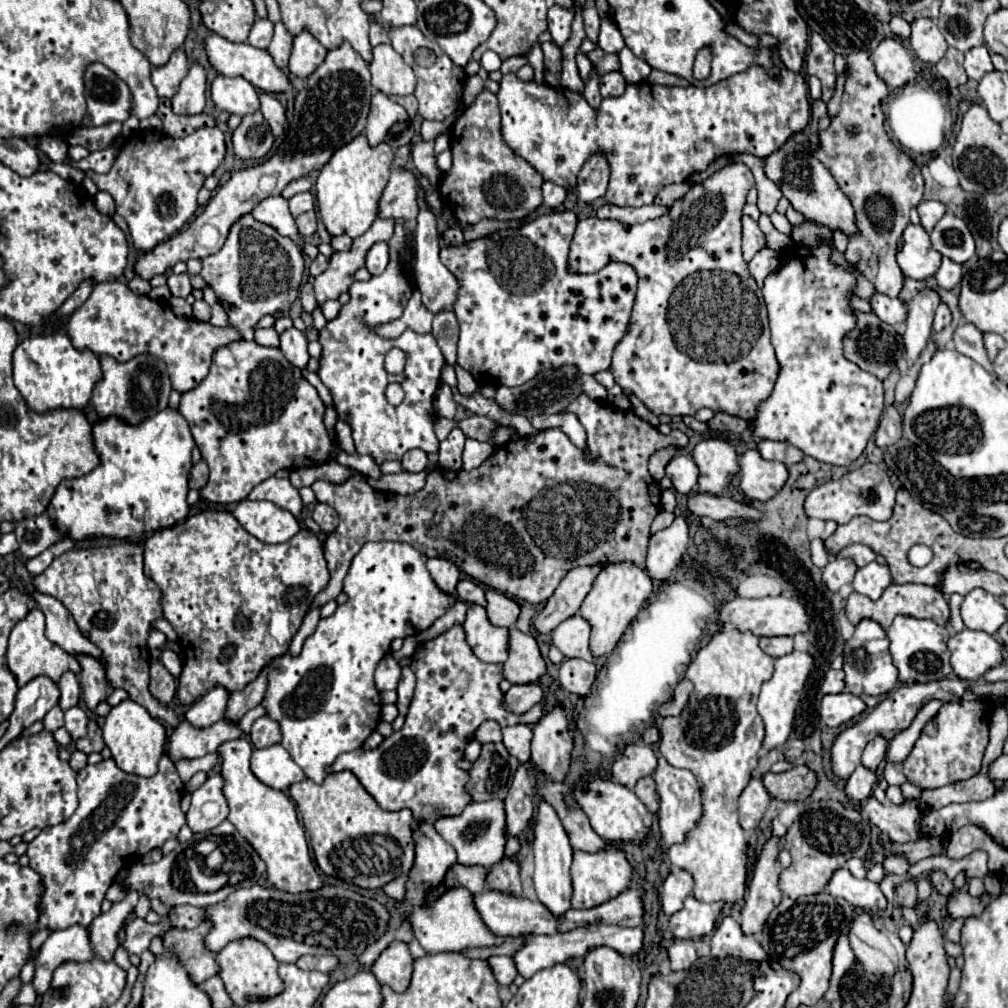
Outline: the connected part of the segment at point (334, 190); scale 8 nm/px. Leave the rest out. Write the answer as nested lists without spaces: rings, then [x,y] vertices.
[[[357,135],[351,143],[339,147],[331,159],[319,171],[315,191],[317,191],[317,207],[321,219],[331,235],[347,233],[349,237],[363,235],[371,223],[375,221],[379,195],[389,181],[389,169],[393,163],[393,149],[387,143],[379,143],[371,147],[365,135]]]

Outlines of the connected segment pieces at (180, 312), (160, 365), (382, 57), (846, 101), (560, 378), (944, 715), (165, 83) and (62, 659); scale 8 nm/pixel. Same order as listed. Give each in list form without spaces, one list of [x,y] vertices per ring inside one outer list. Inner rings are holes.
[[[171,297],[169,305],[171,305],[171,309],[173,309],[173,313],[175,313],[177,317],[191,317],[191,305],[189,305],[185,299]]]
[[[141,353],[125,363],[119,363],[109,355],[101,355],[99,363],[101,363],[103,377],[95,383],[91,397],[91,404],[99,413],[99,417],[117,415],[129,423],[135,423],[167,407],[169,393],[171,393],[171,379],[165,363],[157,355]]]
[[[389,43],[373,47],[373,61],[369,63],[369,71],[373,75],[373,87],[387,95],[409,95],[415,89],[413,69]]]
[[[867,51],[847,55],[847,67],[849,67],[849,79],[845,83],[841,111],[833,117],[829,129],[819,131],[819,147],[817,149],[811,147],[811,153],[813,153],[813,157],[817,157],[829,169],[829,173],[837,181],[839,189],[849,197],[849,201],[855,209],[859,237],[857,237],[857,241],[849,241],[849,247],[845,251],[845,261],[849,261],[861,275],[865,275],[867,281],[873,283],[877,293],[897,297],[905,277],[903,277],[903,273],[901,273],[901,269],[895,261],[895,253],[897,253],[899,237],[901,237],[903,229],[909,225],[911,207],[915,207],[923,199],[923,177],[921,177],[919,165],[909,155],[905,155],[901,149],[897,149],[891,143],[891,139],[889,139],[889,135],[883,127],[885,115],[883,115],[883,109],[881,109],[881,101],[889,95],[889,89],[877,77],[877,73],[873,69],[871,55]],[[849,127],[855,127],[857,135],[851,137],[847,133]]]
[[[561,365],[557,369],[541,371],[531,381],[519,385],[519,387],[499,387],[495,395],[495,403],[509,413],[523,413],[527,419],[535,415],[555,415],[567,409],[569,403],[573,403],[581,393],[585,393],[591,399],[607,399],[607,389],[595,381],[593,375],[581,373],[575,365]]]
[[[949,701],[937,715],[927,721],[909,757],[901,763],[901,771],[919,789],[937,789],[953,781],[973,777],[983,759],[983,751],[989,741],[989,713],[993,703],[989,701]]]
[[[183,49],[173,51],[171,59],[165,65],[153,67],[151,79],[153,79],[153,85],[159,93],[159,97],[171,99],[177,93],[179,83],[187,75],[187,71],[189,71],[189,61],[187,61],[187,55]]]
[[[33,607],[25,619],[21,619],[9,635],[9,649],[7,649],[7,663],[9,669],[13,671],[13,675],[17,677],[19,687],[23,687],[25,683],[29,683],[31,679],[35,679],[37,675],[47,675],[53,681],[57,681],[65,671],[73,671],[79,673],[79,663],[73,655],[69,655],[67,651],[63,651],[61,647],[57,647],[55,643],[51,643],[45,637],[45,615],[41,613],[41,609]]]

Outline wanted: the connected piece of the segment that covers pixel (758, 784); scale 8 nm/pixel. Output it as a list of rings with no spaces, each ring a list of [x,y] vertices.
[[[751,777],[739,797],[739,821],[745,831],[755,829],[759,825],[769,801],[771,801],[771,795],[765,789],[763,781],[757,777]]]

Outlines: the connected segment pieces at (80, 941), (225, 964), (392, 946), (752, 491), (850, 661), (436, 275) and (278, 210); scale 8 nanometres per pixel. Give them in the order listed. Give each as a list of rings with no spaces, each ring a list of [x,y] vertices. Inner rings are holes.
[[[73,925],[61,931],[53,931],[41,945],[39,955],[35,959],[35,975],[31,981],[35,993],[41,997],[49,989],[51,975],[61,963],[83,963],[91,957],[93,951],[85,927]]]
[[[243,937],[243,939],[227,943],[215,955],[215,961],[217,961],[219,969],[221,969],[219,977],[223,979],[229,997],[239,1007],[245,1005],[247,999],[273,997],[273,995],[277,995],[277,993],[283,991],[283,981],[277,975],[279,963],[275,961],[275,957],[271,957],[271,951],[267,949],[267,945],[263,945],[261,941],[255,941],[253,937]]]
[[[391,941],[387,949],[371,965],[371,973],[381,985],[389,985],[395,993],[403,993],[409,987],[413,971],[413,957],[403,941]]]
[[[757,449],[741,455],[741,489],[753,501],[769,501],[787,483],[789,469],[783,463],[767,461]]]
[[[861,619],[855,625],[855,633],[843,647],[843,671],[845,687],[853,695],[883,695],[897,685],[897,669],[889,655],[889,637],[885,629],[873,619]]]
[[[421,209],[417,217],[417,231],[415,231],[415,275],[417,275],[417,287],[423,295],[423,305],[433,315],[441,311],[453,311],[455,301],[459,299],[461,281],[455,277],[439,259],[439,233],[437,233],[437,221],[431,209]]]
[[[281,195],[267,197],[265,201],[261,201],[261,203],[251,211],[251,215],[253,215],[257,221],[261,221],[261,223],[271,225],[271,227],[275,228],[281,235],[293,239],[299,249],[311,257],[311,259],[317,257],[319,253],[317,246],[302,241],[295,220],[289,211],[288,201],[283,199]]]

